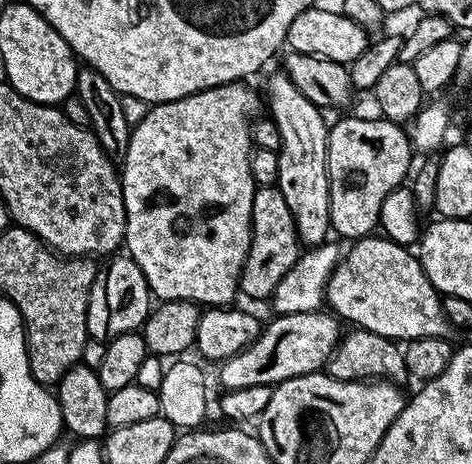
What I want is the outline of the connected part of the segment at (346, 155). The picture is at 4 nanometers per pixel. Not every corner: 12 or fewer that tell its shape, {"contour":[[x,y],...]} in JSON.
{"contour":[[347,116],[327,133],[331,230],[379,228],[408,179],[404,125]]}

